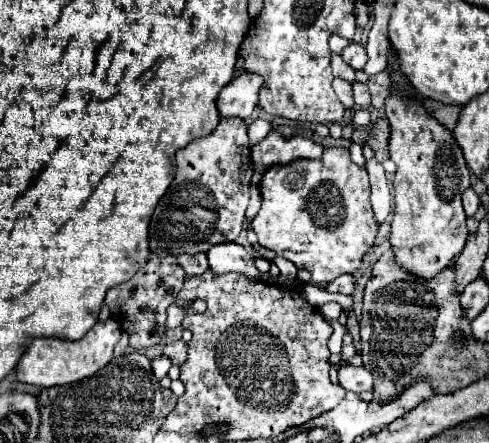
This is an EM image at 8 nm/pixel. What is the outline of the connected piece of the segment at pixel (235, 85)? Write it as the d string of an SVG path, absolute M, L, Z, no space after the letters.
M241 73L229 81L217 99L221 117L241 117L249 119L259 101L259 91L263 87L263 77L259 73Z

